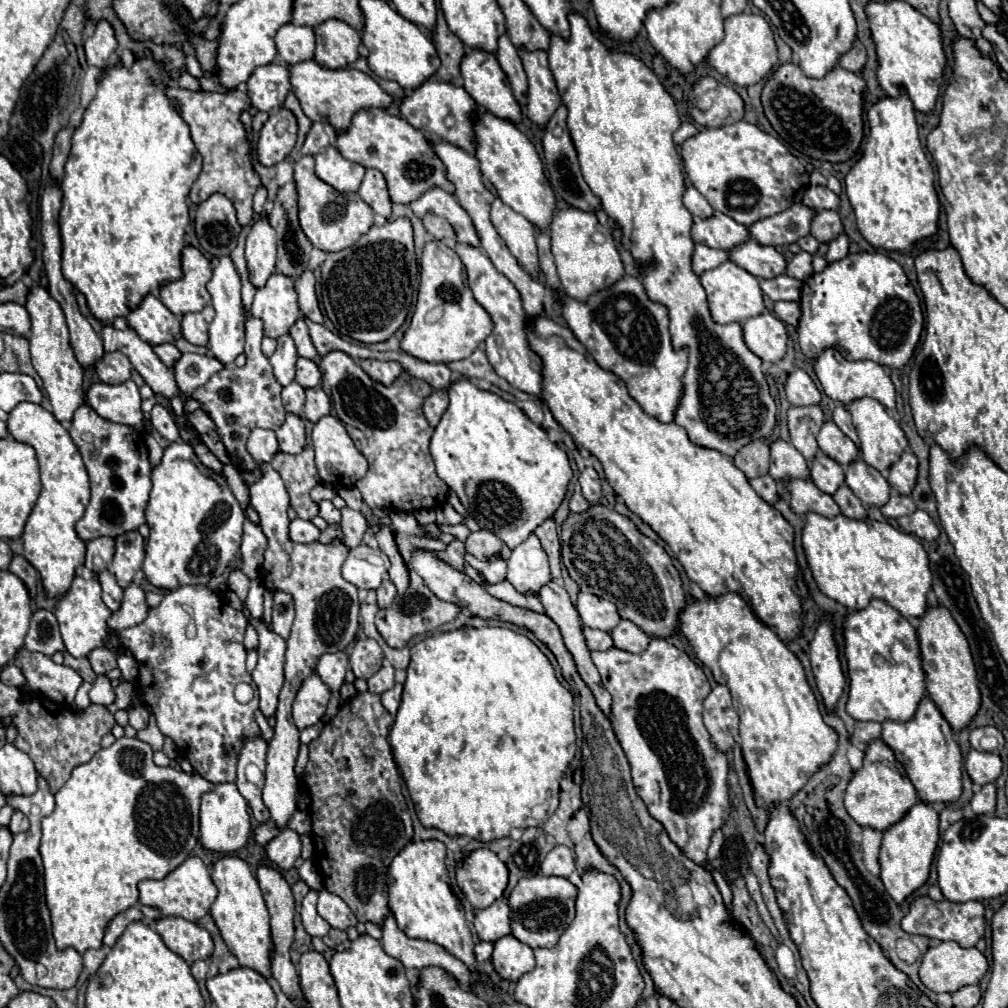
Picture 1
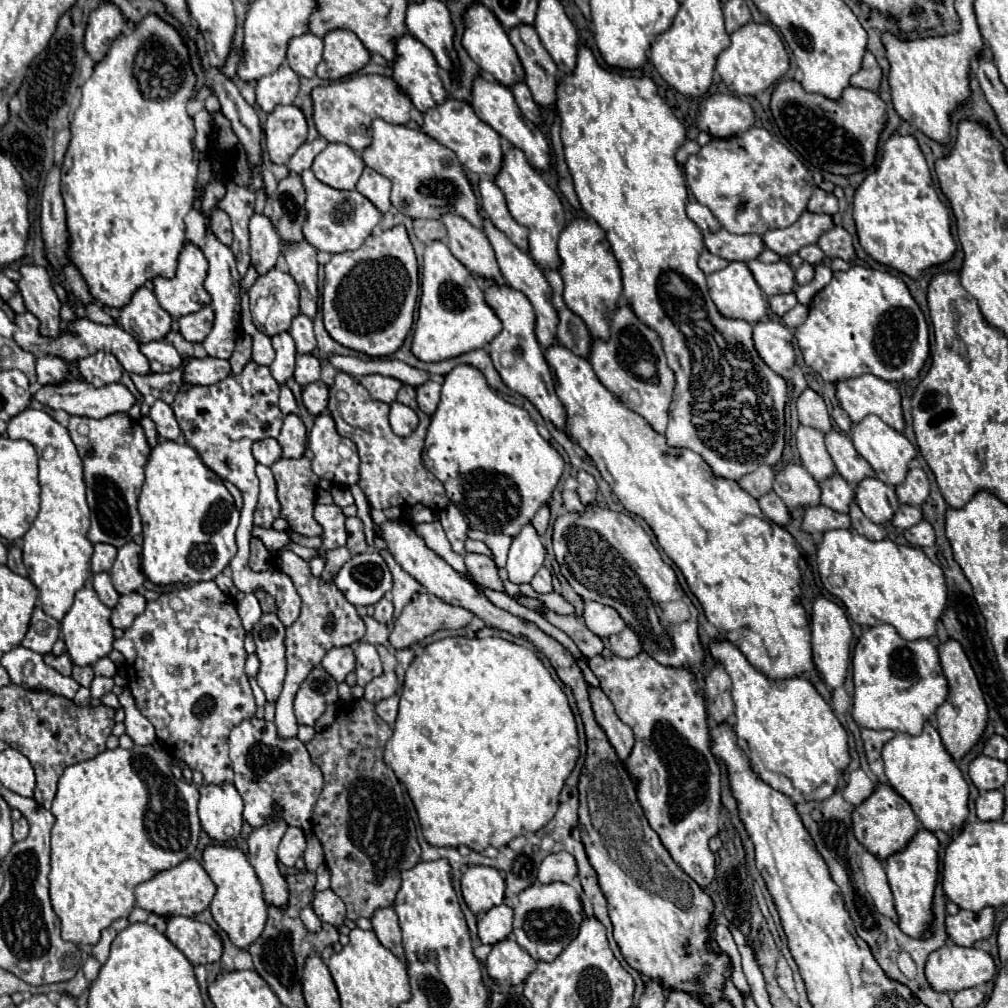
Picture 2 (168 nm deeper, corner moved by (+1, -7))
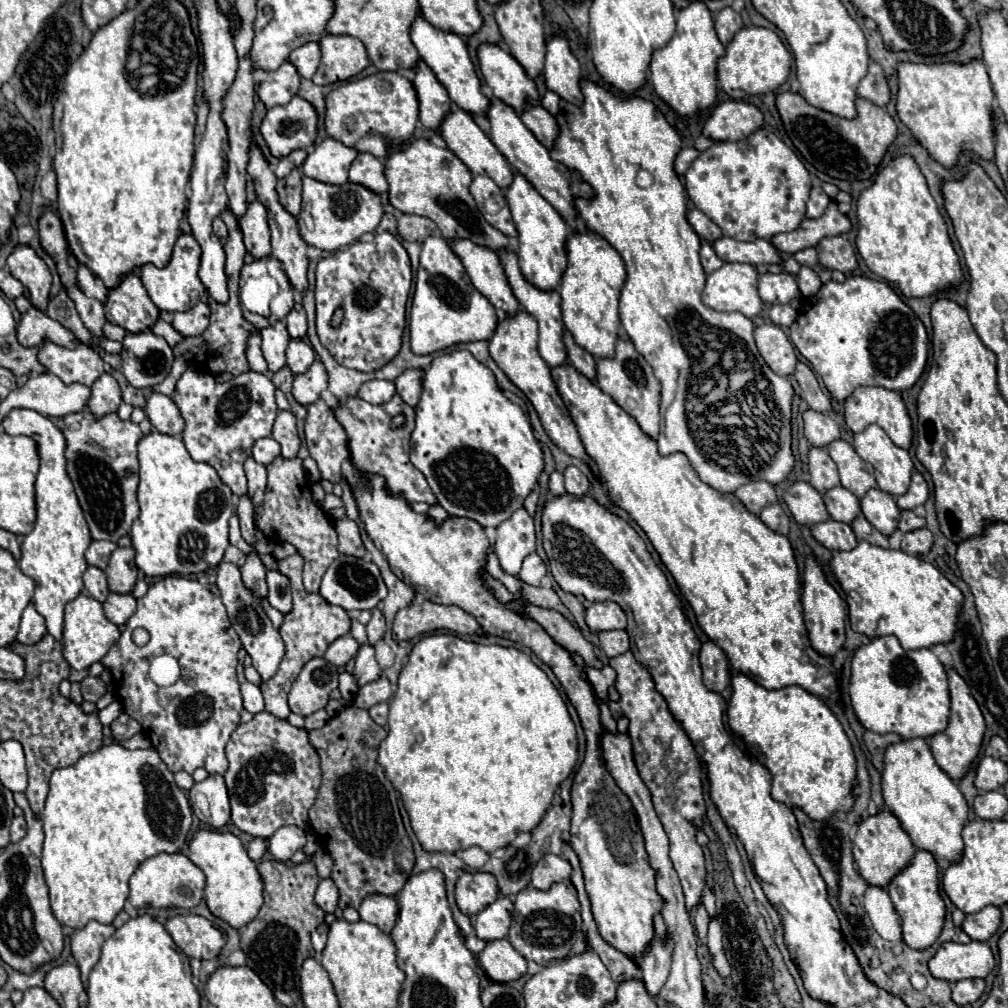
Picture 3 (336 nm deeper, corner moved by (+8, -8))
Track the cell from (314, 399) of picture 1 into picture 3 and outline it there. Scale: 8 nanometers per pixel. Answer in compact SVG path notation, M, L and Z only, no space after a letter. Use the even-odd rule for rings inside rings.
M314 360L314 364L308 368L308 372L302 372L300 376L294 376L292 394L294 398L308 406L320 398L320 392L328 386L328 374L320 360Z

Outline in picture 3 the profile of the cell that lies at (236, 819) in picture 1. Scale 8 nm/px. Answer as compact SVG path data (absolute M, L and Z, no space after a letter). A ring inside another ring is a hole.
M212 774L202 782L196 782L188 792L194 814L212 828L222 828L230 820L230 804L224 778Z

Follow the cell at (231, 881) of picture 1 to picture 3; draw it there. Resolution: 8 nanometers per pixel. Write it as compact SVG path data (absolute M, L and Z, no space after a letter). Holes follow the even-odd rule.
M198 830L188 846L188 858L206 874L204 900L214 916L226 920L234 928L240 928L254 920L262 904L264 882L256 868L256 862L248 856L238 836L232 832Z

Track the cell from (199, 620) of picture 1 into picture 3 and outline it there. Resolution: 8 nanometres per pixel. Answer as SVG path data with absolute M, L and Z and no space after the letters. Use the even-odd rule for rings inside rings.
M164 576L148 588L144 598L138 598L138 608L134 616L126 622L126 630L122 632L120 640L102 658L102 666L112 672L122 710L128 712L128 716L132 716L136 722L140 722L142 732L150 738L152 746L158 750L160 758L164 760L170 772L184 770L192 774L196 768L204 768L208 774L226 772L228 760L224 748L230 740L230 734L238 728L240 712L244 710L240 684L236 676L238 650L240 650L240 638L230 626L226 608L220 600L220 592L216 586L182 576ZM136 628L144 628L150 634L150 640L144 646L136 646L132 642L132 630ZM160 654L174 656L182 668L180 680L166 688L156 686L148 678L148 666L152 658Z

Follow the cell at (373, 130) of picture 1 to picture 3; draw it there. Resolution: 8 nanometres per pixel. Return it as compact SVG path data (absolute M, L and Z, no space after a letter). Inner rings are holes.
M412 140L402 152L394 152L386 158L386 178L390 184L390 204L406 214L418 214L434 220L448 240L466 238L478 246L494 252L508 250L508 238L492 228L478 212L470 194L472 174L466 164L448 148L438 148L428 140Z

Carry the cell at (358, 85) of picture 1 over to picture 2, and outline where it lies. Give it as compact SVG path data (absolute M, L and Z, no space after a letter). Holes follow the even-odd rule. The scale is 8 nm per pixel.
M353 75L341 79L337 83L319 85L311 91L313 99L313 121L323 139L329 143L343 143L349 145L353 151L361 151L371 143L369 127L371 121L381 117L387 123L405 125L409 121L411 101L397 91L397 85L391 77L381 75Z

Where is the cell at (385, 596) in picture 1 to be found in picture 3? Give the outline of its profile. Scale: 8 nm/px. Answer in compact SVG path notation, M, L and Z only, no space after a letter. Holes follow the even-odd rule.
M376 608L372 610L372 620L368 622L366 630L368 630L368 642L370 642L372 646L374 646L374 642L382 640L384 632L386 632L386 624L384 624L384 616L382 616L380 610L376 610Z

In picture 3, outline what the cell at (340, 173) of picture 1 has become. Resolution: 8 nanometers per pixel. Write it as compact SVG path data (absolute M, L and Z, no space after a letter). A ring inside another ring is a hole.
M326 138L304 160L302 174L326 184L344 184L348 182L348 168L356 154L354 148L348 148L334 138Z

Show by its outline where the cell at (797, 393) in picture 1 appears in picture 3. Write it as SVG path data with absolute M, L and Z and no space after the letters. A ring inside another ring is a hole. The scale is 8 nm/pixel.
M808 410L804 414L804 432L806 432L808 442L816 448L824 448L832 440L840 438L838 424L830 416L814 412L814 410Z

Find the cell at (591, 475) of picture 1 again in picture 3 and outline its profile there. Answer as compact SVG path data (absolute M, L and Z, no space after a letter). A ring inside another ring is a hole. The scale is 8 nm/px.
M568 466L564 470L564 482L566 482L566 492L574 496L584 496L590 488L588 478L576 466Z

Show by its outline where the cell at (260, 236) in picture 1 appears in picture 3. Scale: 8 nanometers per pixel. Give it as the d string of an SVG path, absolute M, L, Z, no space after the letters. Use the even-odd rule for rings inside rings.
M254 200L254 202L248 204L248 210L240 220L240 230L242 230L242 236L244 236L246 250L254 258L270 256L268 214L266 214L266 208L260 204L260 200Z

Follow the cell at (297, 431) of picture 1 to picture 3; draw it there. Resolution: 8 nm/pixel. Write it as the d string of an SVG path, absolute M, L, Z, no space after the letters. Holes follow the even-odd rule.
M280 410L272 428L272 438L282 446L284 458L296 458L300 450L300 436L296 430L296 416L292 412Z

